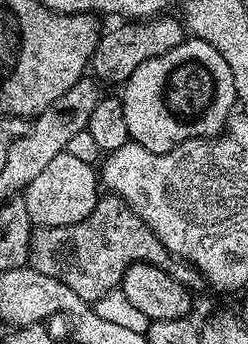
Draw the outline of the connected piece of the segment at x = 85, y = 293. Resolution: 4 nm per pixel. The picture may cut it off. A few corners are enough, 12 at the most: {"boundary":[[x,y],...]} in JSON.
{"boundary":[[123,198],[77,225],[31,233],[30,266],[95,304],[135,263],[189,289],[177,261]]}

